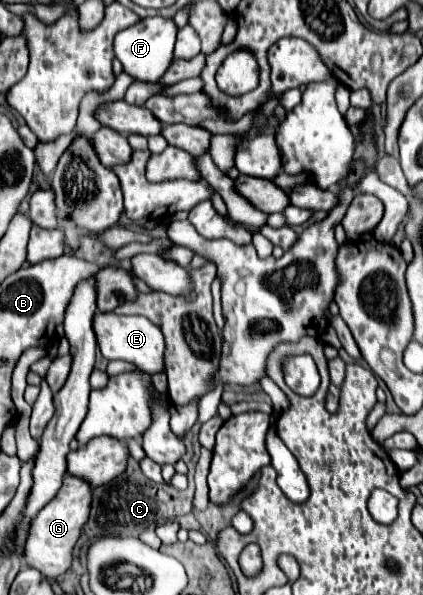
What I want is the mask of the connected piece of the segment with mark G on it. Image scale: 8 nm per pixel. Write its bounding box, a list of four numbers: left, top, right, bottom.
[25,474,93,578]

